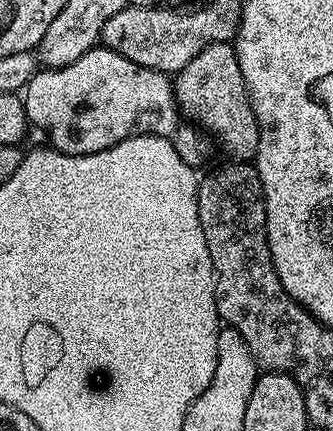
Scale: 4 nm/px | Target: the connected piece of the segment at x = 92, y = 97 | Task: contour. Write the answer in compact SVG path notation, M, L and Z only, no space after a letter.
M104 45L92 47L90 51L83 53L83 57L71 61L71 65L66 67L38 70L24 86L23 98L30 124L45 131L46 137L49 138L46 140L58 151L68 155L99 153L103 149L119 145L119 141L127 141L136 135L162 135L164 139L172 139L179 157L183 157L187 165L197 169L200 168L200 163L205 163L209 159L210 136L196 126L181 127L183 115L179 110L174 80L164 71L135 65L135 61Z

